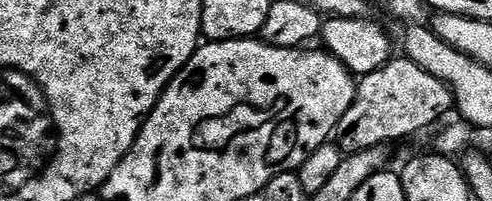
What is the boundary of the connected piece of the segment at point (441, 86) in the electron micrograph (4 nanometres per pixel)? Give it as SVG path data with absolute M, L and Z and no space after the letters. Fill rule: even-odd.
M392 58L385 67L370 72L358 81L355 101L341 118L338 131L343 132L342 143L351 150L382 148L391 146L394 140L403 140L406 136L415 136L435 124L447 111L456 107L456 93L446 81L434 76L417 62L406 58Z

